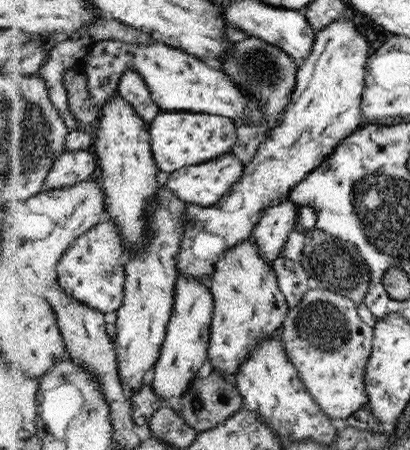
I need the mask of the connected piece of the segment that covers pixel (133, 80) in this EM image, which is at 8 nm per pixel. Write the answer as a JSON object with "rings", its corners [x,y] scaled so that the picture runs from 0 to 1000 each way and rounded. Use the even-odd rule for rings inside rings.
{"rings":[[[312,153],[298,169],[293,202],[300,220],[322,229],[332,238],[337,256],[346,256],[346,264],[356,264],[356,273],[371,280],[398,244],[376,227],[366,193],[346,167],[327,153]]]}

